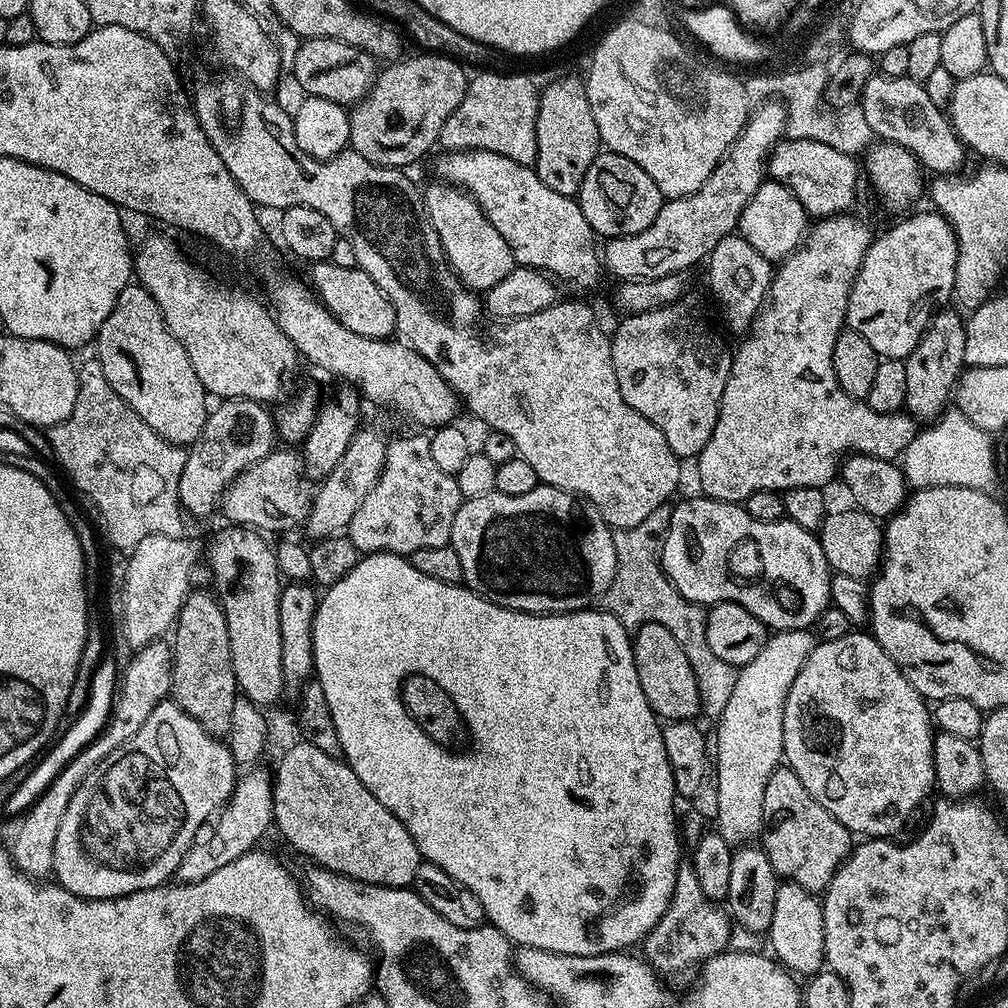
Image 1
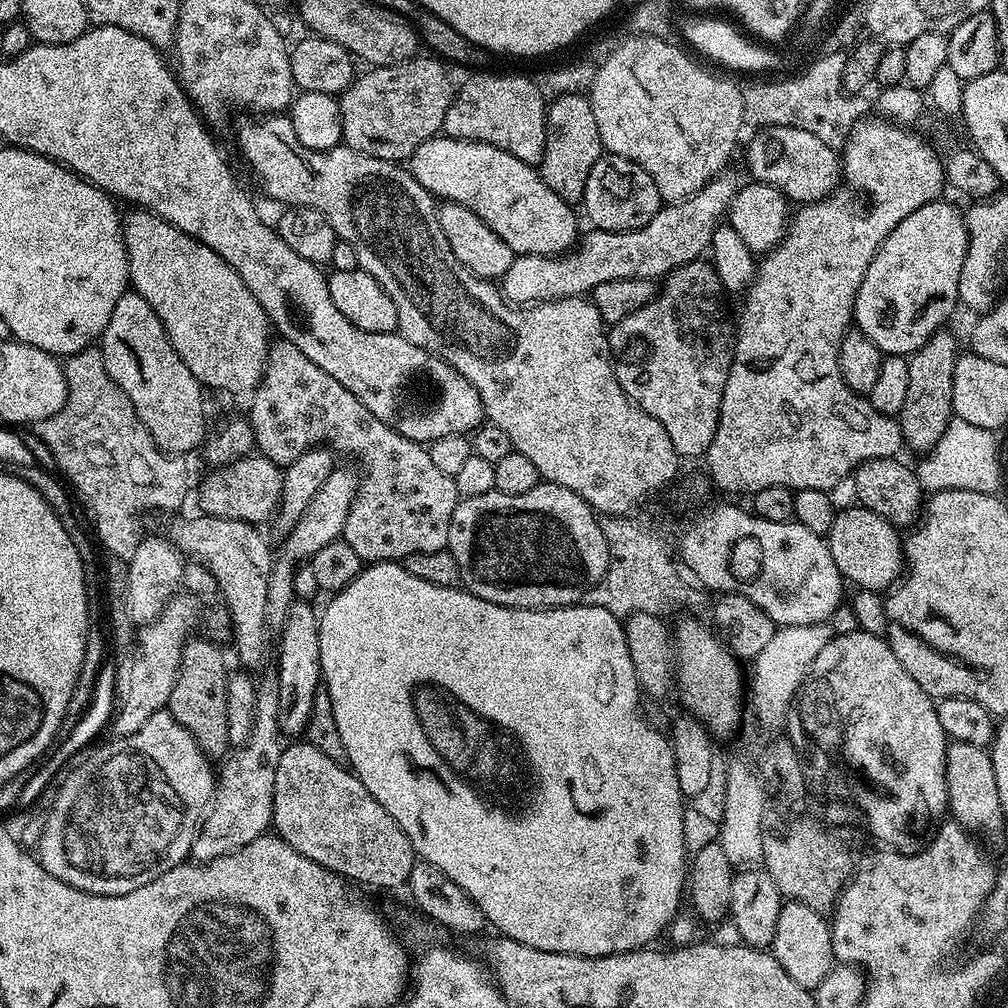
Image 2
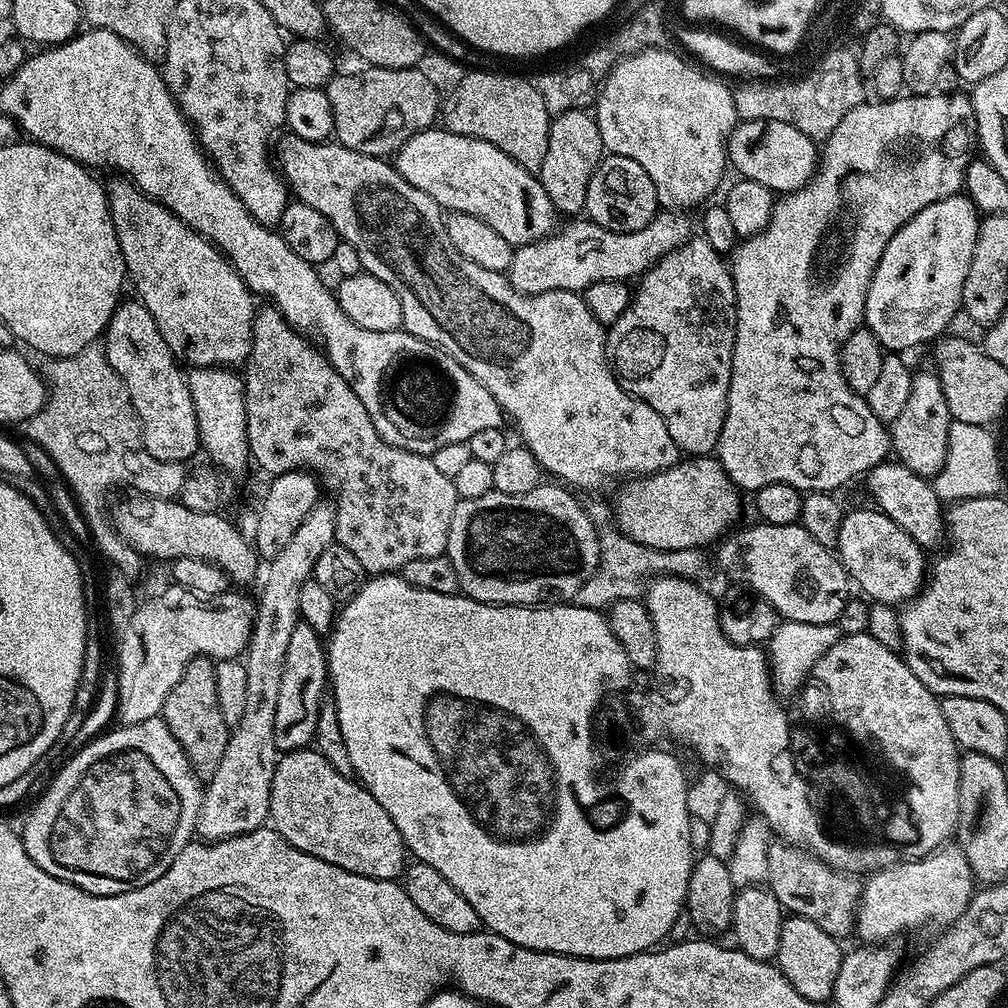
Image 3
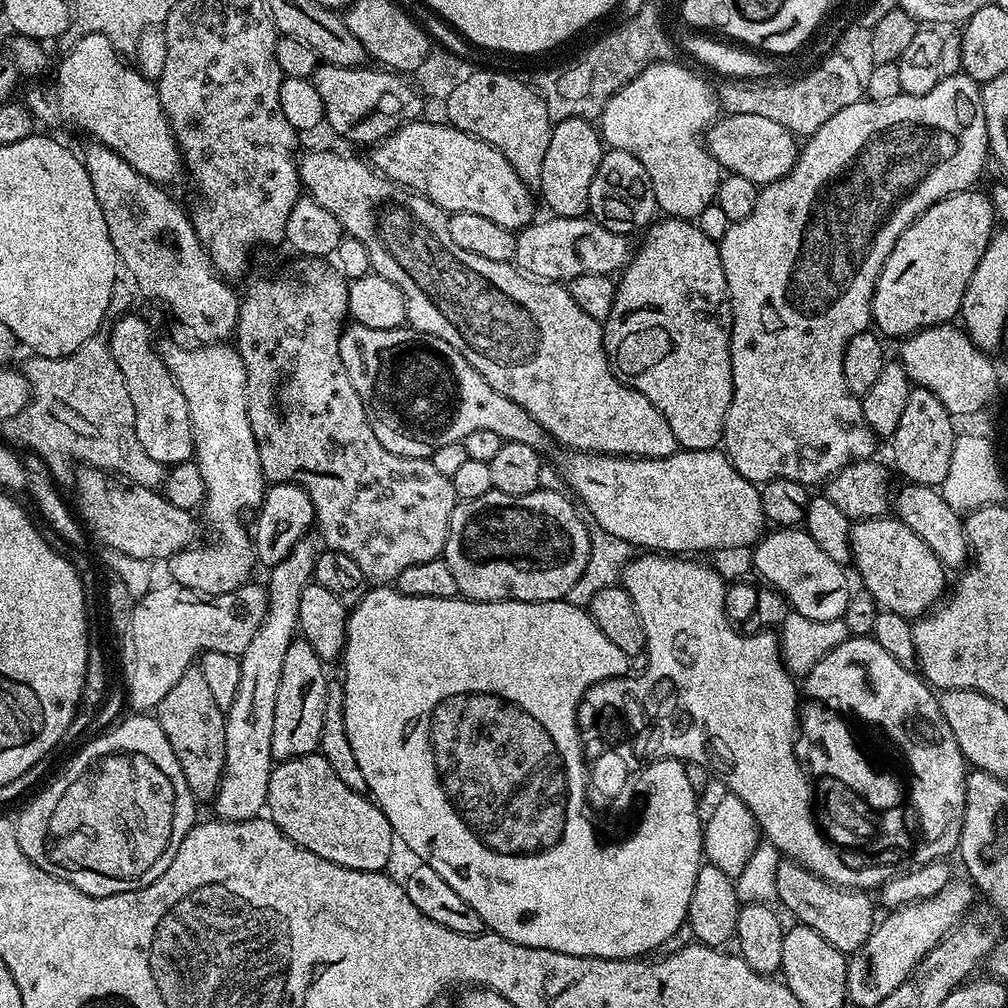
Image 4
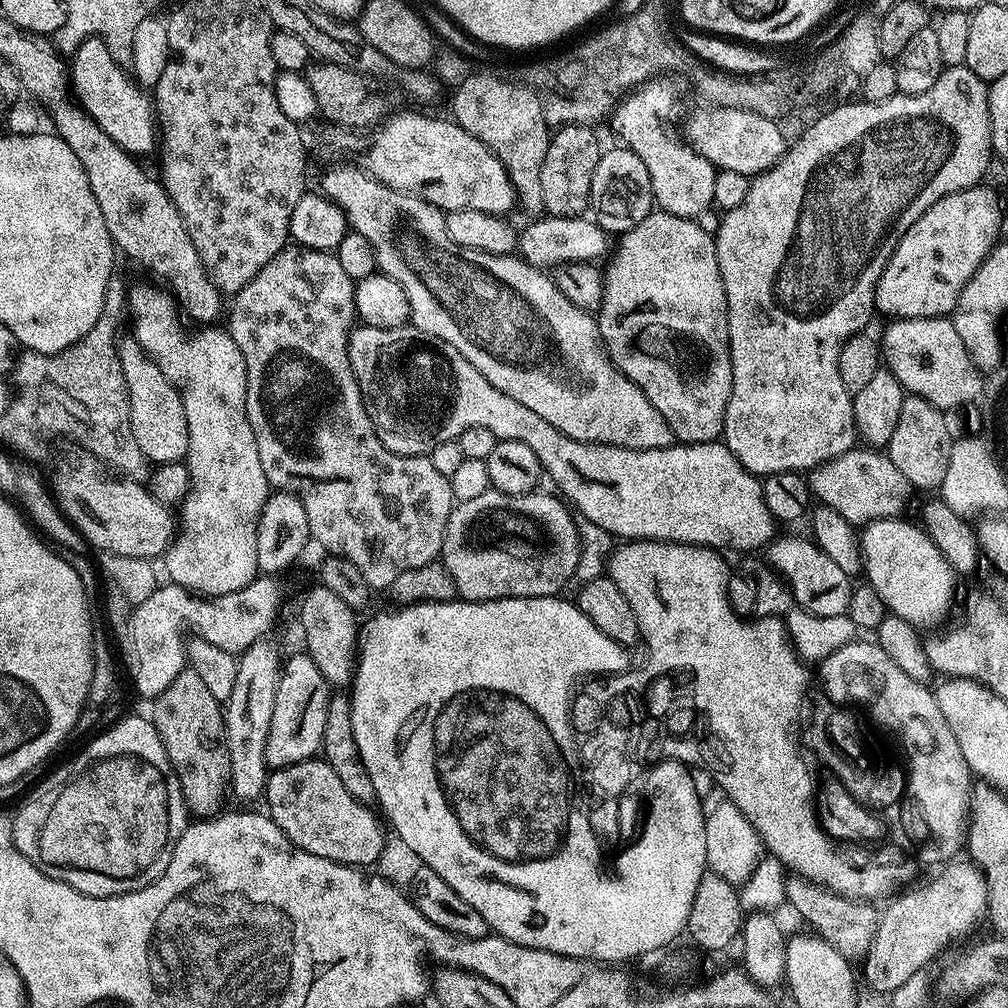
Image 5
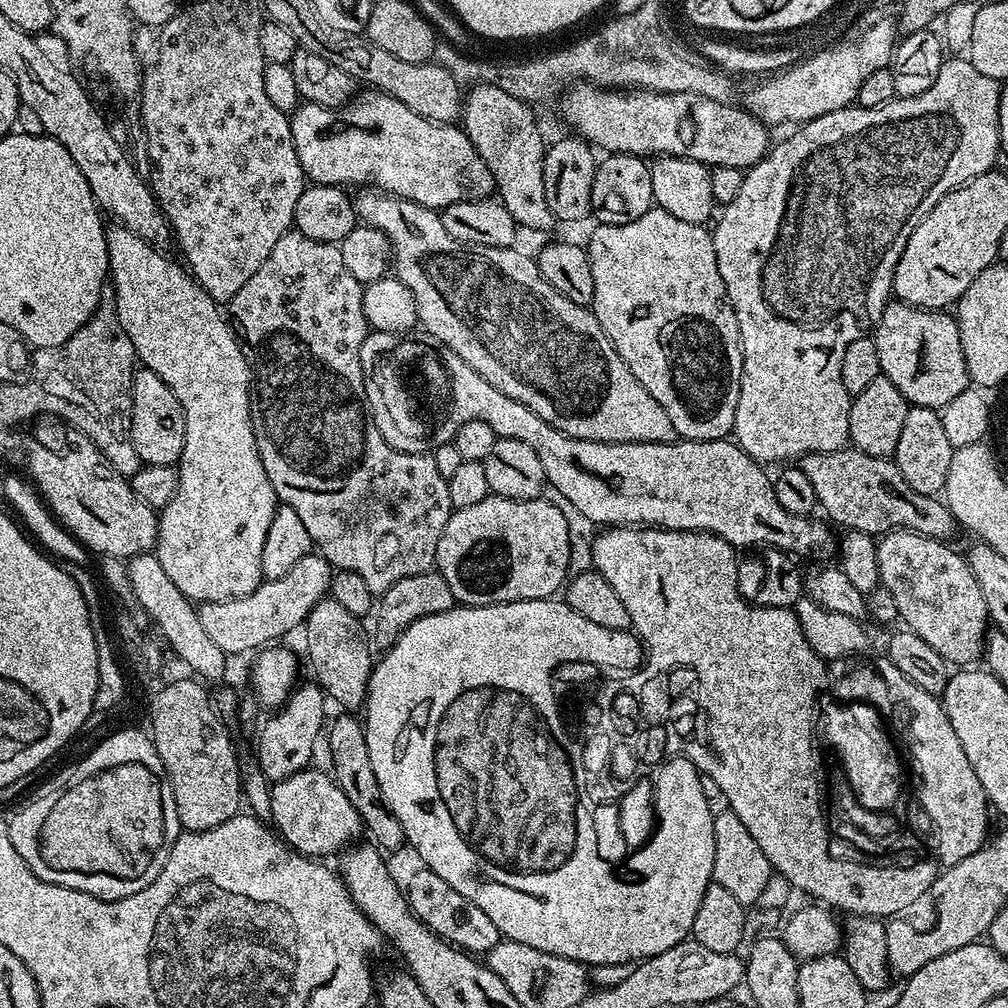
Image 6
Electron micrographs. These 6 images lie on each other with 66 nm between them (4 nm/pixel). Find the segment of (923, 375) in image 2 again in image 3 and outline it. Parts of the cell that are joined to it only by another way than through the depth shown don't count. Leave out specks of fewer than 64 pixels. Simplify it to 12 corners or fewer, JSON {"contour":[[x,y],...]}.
{"contour":[[913,371],[890,425],[914,474],[942,470],[954,423],[935,371]]}

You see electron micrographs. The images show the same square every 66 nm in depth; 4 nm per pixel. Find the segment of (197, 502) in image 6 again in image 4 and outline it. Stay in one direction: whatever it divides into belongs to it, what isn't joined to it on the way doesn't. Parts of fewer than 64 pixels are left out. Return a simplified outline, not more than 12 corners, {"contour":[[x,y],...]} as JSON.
{"contour":[[213,342],[162,348],[190,406],[212,541],[171,557],[204,596],[249,583],[244,512],[266,481],[246,366]]}

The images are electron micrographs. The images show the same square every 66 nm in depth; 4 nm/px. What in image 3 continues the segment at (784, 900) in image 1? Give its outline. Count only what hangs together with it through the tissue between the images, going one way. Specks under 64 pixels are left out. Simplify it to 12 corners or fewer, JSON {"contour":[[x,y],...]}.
{"contour":[[789,915],[781,974],[814,1002],[831,1001],[841,941]]}

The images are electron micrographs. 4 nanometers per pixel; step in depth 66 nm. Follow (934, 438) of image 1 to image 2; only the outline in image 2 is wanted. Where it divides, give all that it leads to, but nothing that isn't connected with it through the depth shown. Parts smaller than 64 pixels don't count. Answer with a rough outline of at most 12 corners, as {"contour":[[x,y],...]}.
{"contour":[[952,419],[914,471],[925,493],[999,493],[997,433]]}

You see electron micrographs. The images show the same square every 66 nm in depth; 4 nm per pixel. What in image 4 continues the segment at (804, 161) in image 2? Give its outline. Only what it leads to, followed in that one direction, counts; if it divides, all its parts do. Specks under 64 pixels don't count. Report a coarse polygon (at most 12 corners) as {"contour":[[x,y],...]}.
{"contour":[[721,115],[706,147],[757,186],[785,176],[798,140],[778,121]]}

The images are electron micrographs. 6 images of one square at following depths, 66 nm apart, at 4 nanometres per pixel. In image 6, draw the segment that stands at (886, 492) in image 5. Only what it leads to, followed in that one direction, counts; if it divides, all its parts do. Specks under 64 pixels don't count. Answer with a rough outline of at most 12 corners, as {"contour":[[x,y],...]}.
{"contour":[[845,446],[798,467],[823,515],[879,537],[947,541],[947,503],[910,490],[895,459]]}

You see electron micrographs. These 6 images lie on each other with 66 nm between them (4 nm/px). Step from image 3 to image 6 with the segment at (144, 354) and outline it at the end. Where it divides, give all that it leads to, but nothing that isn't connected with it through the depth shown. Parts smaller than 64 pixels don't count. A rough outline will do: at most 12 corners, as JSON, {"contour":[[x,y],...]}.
{"contour":[[154,370],[132,377],[130,439],[140,461],[179,465],[186,418]]}

